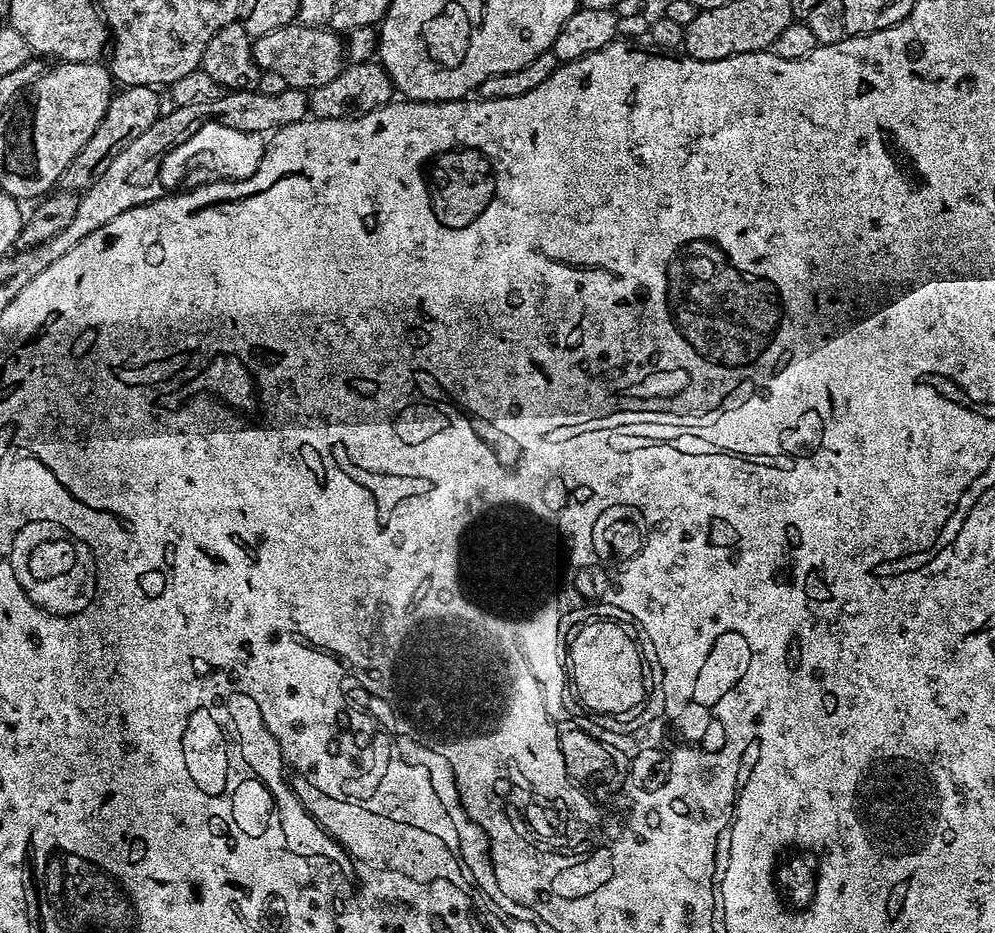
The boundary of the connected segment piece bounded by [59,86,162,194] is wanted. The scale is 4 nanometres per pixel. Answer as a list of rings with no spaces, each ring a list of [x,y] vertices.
[[[150,86],[121,87],[109,102],[106,114],[102,122],[98,122],[98,130],[94,130],[90,142],[86,142],[74,162],[66,166],[59,187],[66,192],[83,194],[90,186],[94,186],[94,182],[102,178],[110,162],[114,162],[114,158],[118,158],[118,154],[122,154],[122,150],[126,150],[126,146],[130,146],[130,142],[134,142],[138,134],[143,134],[145,130],[150,130],[150,126],[154,126],[154,122],[162,114],[158,93],[156,88]]]

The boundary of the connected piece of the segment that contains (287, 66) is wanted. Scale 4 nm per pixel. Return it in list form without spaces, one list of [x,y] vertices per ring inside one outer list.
[[[293,22],[252,41],[252,56],[261,72],[273,72],[286,78],[290,88],[311,90],[326,86],[346,66],[346,44],[341,33],[330,28],[315,28]]]

